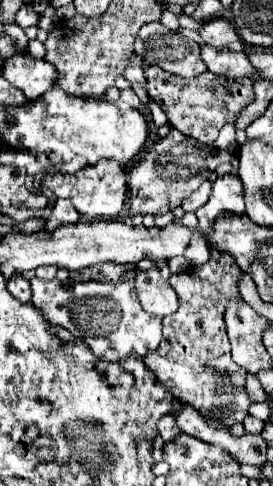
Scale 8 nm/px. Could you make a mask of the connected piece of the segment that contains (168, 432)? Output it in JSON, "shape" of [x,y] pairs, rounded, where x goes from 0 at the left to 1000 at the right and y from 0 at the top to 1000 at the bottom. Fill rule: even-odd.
{"shape":[[[601,854],[601,858],[579,866],[579,891],[586,891],[586,899],[593,899],[601,907],[623,907],[623,903],[637,903],[645,895],[659,895],[659,883],[652,883],[652,874],[645,874],[645,866],[637,866],[630,854]]]}

